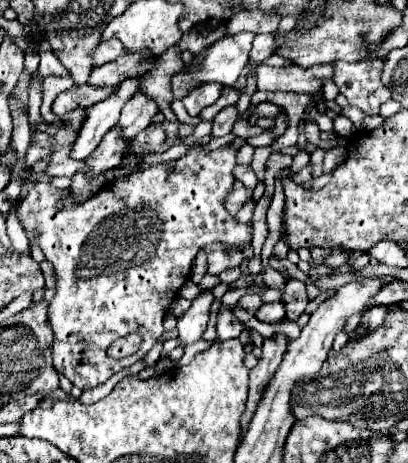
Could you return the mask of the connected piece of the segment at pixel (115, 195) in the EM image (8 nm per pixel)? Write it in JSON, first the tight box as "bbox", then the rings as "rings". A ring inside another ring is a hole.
{"bbox":[17,146,251,390],"rings":[[[223,146],[219,150],[213,150],[209,152],[207,156],[189,156],[189,152],[185,156],[181,156],[177,162],[167,162],[167,164],[159,164],[159,166],[151,166],[147,168],[145,172],[135,172],[131,174],[129,178],[125,180],[119,180],[115,184],[109,184],[105,190],[101,190],[99,194],[95,194],[93,198],[85,200],[85,202],[73,202],[71,198],[67,198],[67,192],[63,190],[57,190],[53,188],[49,182],[41,182],[41,184],[35,184],[31,188],[31,192],[27,194],[27,198],[21,202],[19,210],[17,210],[17,216],[21,220],[21,224],[25,226],[25,230],[29,232],[37,232],[37,244],[41,246],[45,258],[49,262],[53,262],[55,266],[55,276],[57,276],[57,296],[51,300],[49,304],[49,322],[51,322],[51,328],[53,328],[53,334],[55,334],[55,340],[53,340],[53,364],[55,364],[55,370],[59,374],[63,374],[73,386],[77,386],[79,390],[91,390],[91,388],[97,388],[99,384],[103,384],[105,380],[109,380],[115,372],[135,364],[137,360],[141,360],[149,350],[151,346],[161,338],[163,334],[163,318],[165,314],[169,312],[169,306],[171,302],[177,298],[181,286],[189,280],[189,272],[191,272],[191,264],[193,264],[193,258],[197,256],[197,252],[205,246],[205,244],[211,244],[211,242],[225,242],[225,244],[237,244],[237,246],[247,246],[251,242],[251,226],[249,224],[241,224],[235,220],[235,216],[231,216],[225,206],[223,206],[223,198],[233,190],[233,168],[237,166],[235,162],[235,154],[237,150],[229,148],[229,146]],[[57,202],[65,202],[65,208],[63,210],[57,210]],[[131,332],[137,332],[143,336],[143,344],[141,344],[141,350],[133,356],[127,356],[127,358],[121,358],[121,360],[115,360],[115,358],[109,358],[107,356],[107,348],[111,346],[113,340],[125,336],[125,334],[131,334]]]}

